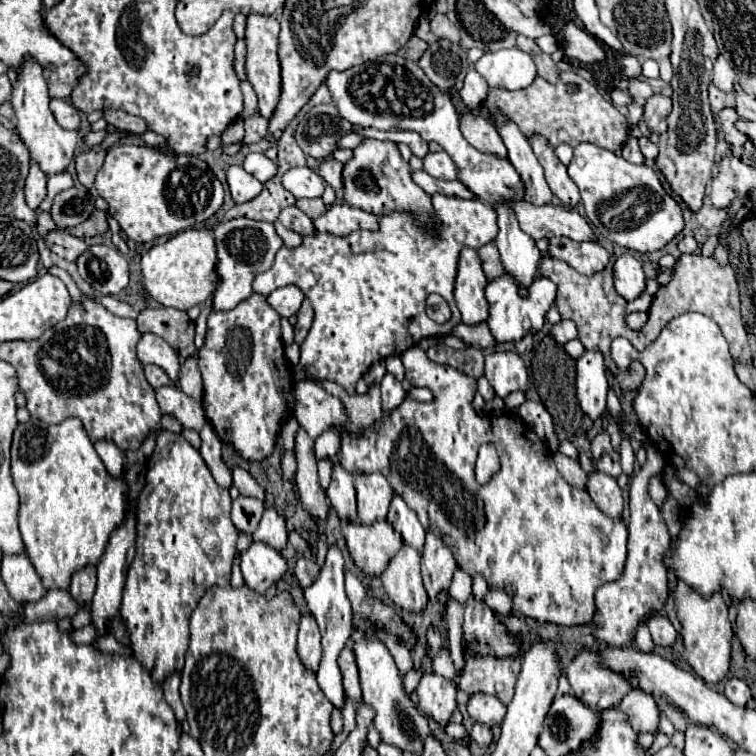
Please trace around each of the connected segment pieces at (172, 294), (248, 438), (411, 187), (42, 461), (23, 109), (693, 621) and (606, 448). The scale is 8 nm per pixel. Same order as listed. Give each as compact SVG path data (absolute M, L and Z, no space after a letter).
M187 229L169 237L165 243L153 245L141 257L141 273L145 291L165 307L187 311L205 303L217 287L213 233L209 229Z
M253 293L231 311L213 311L209 315L205 345L199 349L205 415L219 439L231 443L247 461L263 461L271 455L277 431L293 407L293 373L289 361L283 357L279 321L279 313L275 313L265 297Z
M363 139L353 149L353 159L343 167L343 199L367 213L381 215L391 211L413 211L423 223L431 221L431 197L411 179L409 163L399 155L397 143Z
M41 419L19 423L11 443L11 475L19 491L19 531L25 543L25 553L39 571L47 589L69 589L71 573L89 563L97 563L105 551L111 531L123 521L125 491L123 479L113 479L99 459L81 419L65 419L59 425L49 425Z
M25 55L23 65L17 73L17 81L13 83L13 95L11 103L17 115L17 131L21 141L31 151L31 157L39 163L39 167L51 175L61 173L67 169L67 165L75 159L73 151L77 147L77 131L65 131L57 125L51 109L49 109L49 89L47 81L43 79L43 67L31 59L31 55Z
M685 581L677 583L677 591L673 595L677 605L677 615L681 621L685 661L695 669L699 677L703 677L707 685L717 685L729 669L729 653L731 653L731 639L733 639L733 627L727 619L727 603L721 597L721 593L703 597Z
M599 433L593 441L591 441L591 451L593 451L593 457L595 459L599 459L603 453L609 453L609 451L613 451L613 447L611 447L611 439L609 439L609 433Z

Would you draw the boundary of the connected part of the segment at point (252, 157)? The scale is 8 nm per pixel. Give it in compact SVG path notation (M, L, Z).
M249 153L243 161L243 169L261 183L269 181L277 173L277 165L271 159L267 159L263 153Z

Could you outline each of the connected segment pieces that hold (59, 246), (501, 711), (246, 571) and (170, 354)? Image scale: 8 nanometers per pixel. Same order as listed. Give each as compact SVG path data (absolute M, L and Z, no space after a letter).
M59 229L49 231L47 237L45 237L45 245L53 253L57 253L59 257L63 257L67 261L75 261L83 251L87 251L87 243L79 237L73 237L65 229L63 231L59 231Z
M483 693L469 697L467 711L475 721L489 725L489 727L499 725L505 717L505 705L497 697L489 697L489 695L483 695Z
M253 541L239 553L239 565L247 587L259 593L265 593L287 571L287 561L281 557L281 553L261 541Z
M145 333L137 345L137 355L143 365L153 363L153 365L161 367L173 383L179 383L181 363L179 363L179 357L175 355L175 349L165 339Z

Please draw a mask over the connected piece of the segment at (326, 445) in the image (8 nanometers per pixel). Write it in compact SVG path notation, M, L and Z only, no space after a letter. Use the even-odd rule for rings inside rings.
M329 429L323 435L319 435L315 439L315 457L317 461L321 459L335 459L337 457L337 449L339 449L339 429Z

